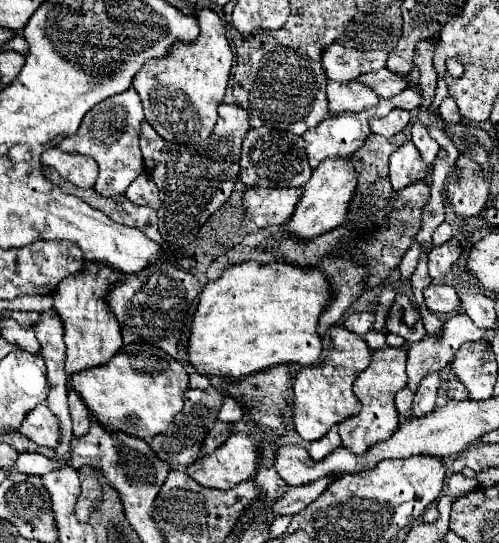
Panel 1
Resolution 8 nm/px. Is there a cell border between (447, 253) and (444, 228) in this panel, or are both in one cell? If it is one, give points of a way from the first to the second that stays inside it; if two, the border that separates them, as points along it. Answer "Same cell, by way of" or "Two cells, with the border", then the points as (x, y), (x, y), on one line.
Two cells, with the border (433, 247), (440, 247), (442, 246), (442, 244), (447, 244), (454, 237)

